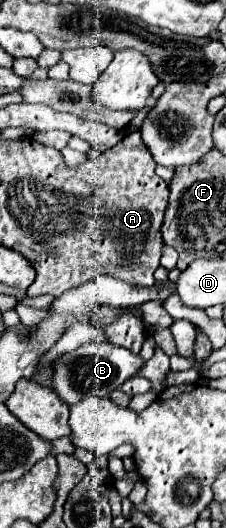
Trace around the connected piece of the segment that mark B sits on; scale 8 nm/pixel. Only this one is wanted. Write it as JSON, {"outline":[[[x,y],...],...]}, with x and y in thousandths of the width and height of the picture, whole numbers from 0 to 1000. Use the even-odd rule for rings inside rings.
{"outline":[[[456,648],[456,652],[367,652],[358,659],[323,663],[323,667],[288,667],[270,670],[243,686],[235,686],[235,712],[226,712],[226,735],[261,746],[261,754],[279,761],[296,761],[305,769],[385,754],[385,750],[447,750],[473,754],[518,731],[535,731],[553,720],[571,720],[642,686],[580,670],[562,659],[491,652],[491,648]]]}

